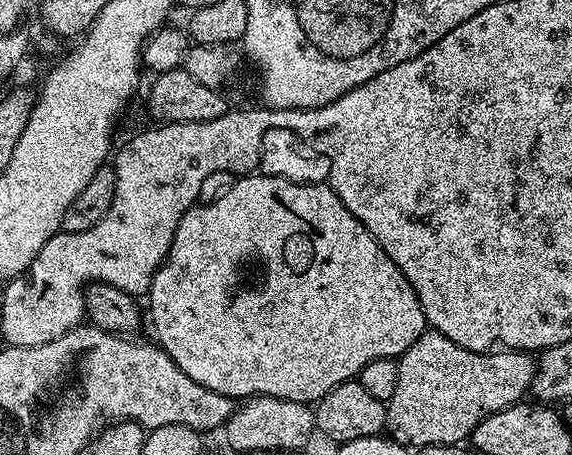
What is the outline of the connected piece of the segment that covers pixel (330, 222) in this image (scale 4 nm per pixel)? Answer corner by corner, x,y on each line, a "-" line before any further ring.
243,175
232,180
231,186
223,195
207,204
196,203
177,223
171,249
155,277
151,281
151,321
155,324
158,344
201,387
217,391
232,399
260,397
280,397
290,401
317,403
333,387
358,378
365,363
386,357
400,358
417,338
428,328
421,303
409,287
409,279
397,271
393,259
381,251
377,239
365,231
365,227
343,206
341,199
333,192
330,184
302,185
284,178
262,175

